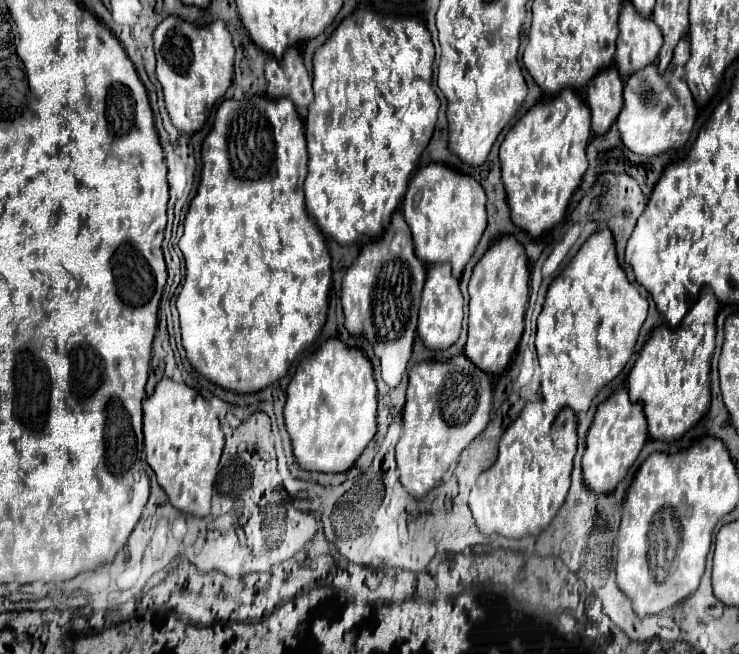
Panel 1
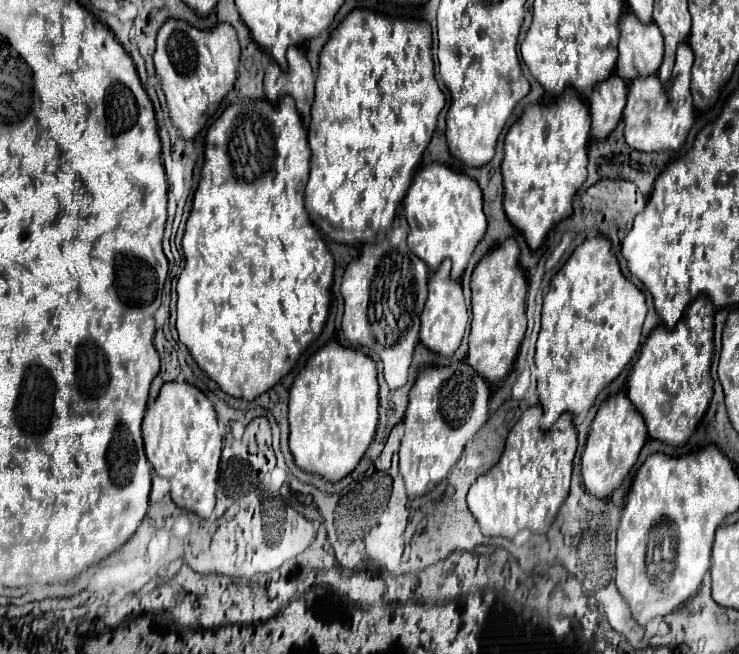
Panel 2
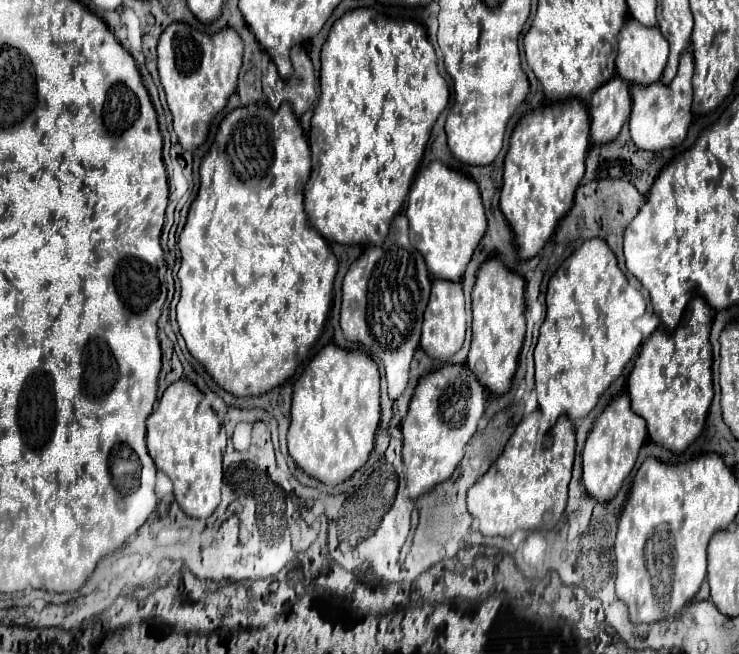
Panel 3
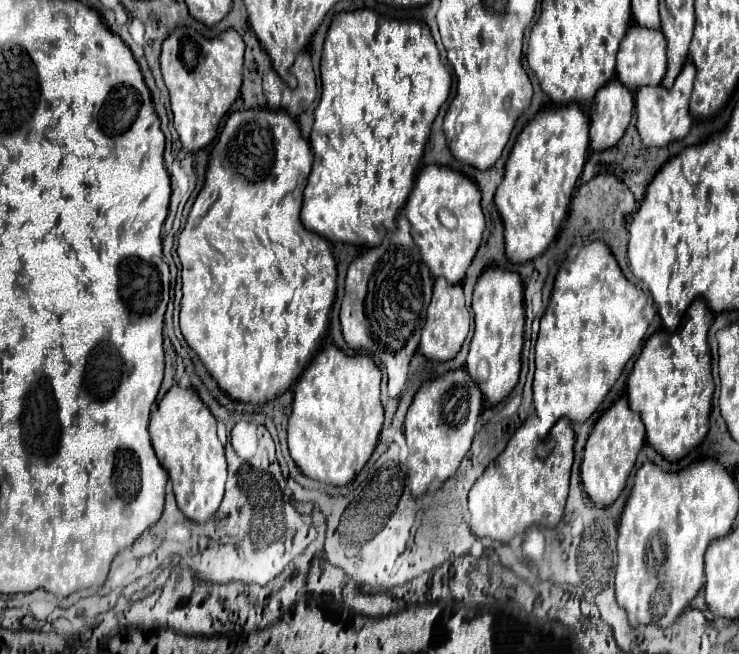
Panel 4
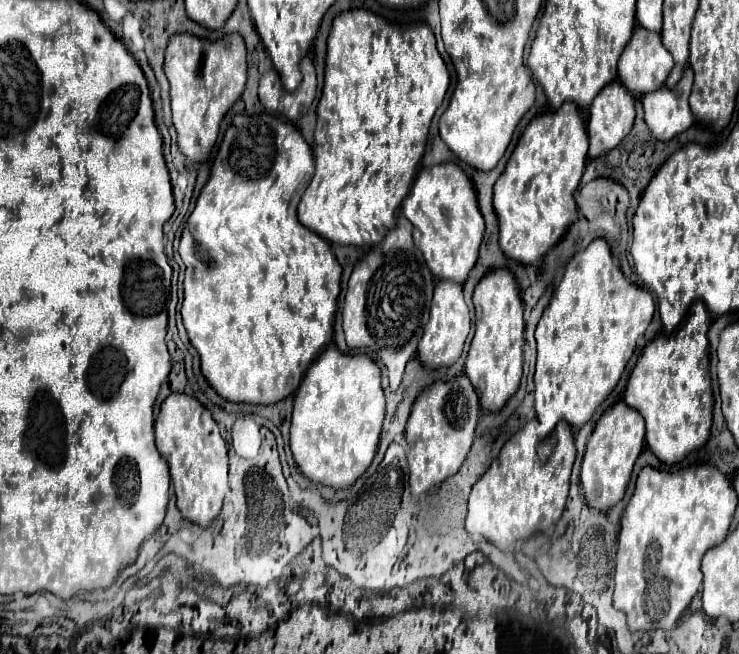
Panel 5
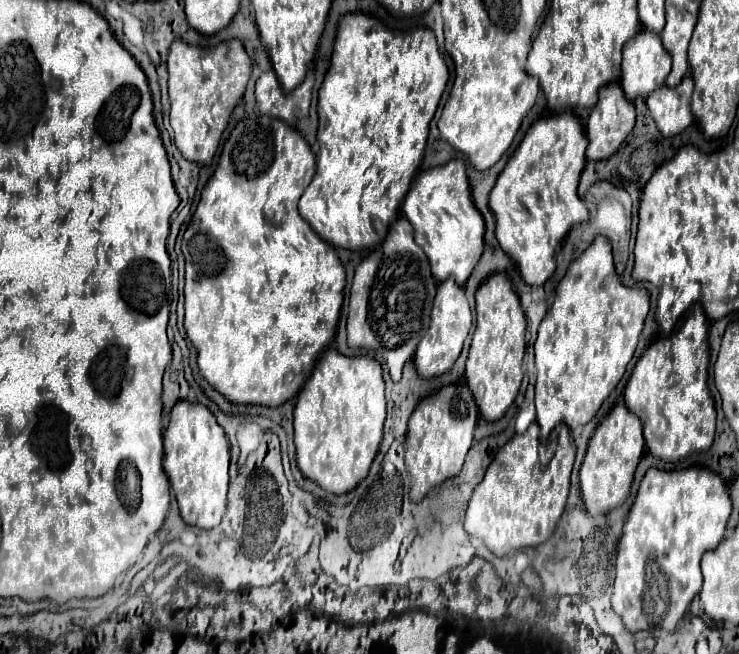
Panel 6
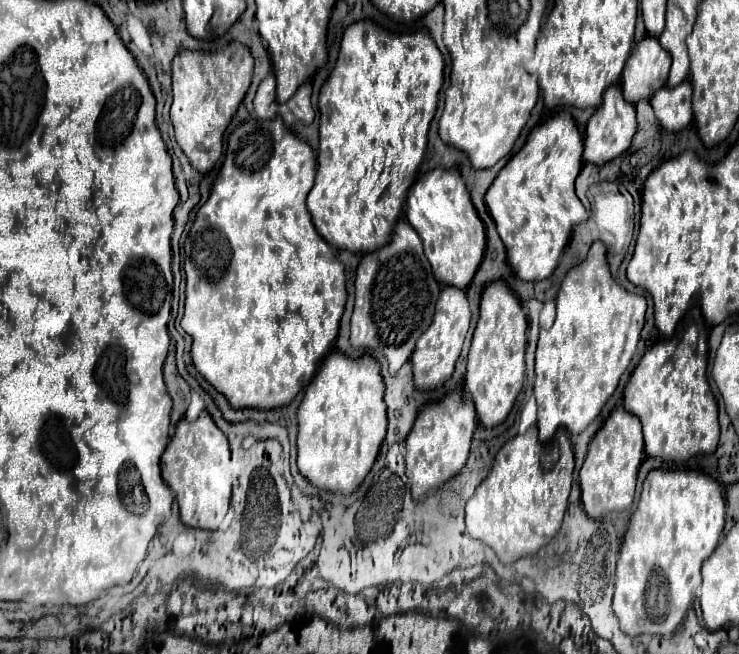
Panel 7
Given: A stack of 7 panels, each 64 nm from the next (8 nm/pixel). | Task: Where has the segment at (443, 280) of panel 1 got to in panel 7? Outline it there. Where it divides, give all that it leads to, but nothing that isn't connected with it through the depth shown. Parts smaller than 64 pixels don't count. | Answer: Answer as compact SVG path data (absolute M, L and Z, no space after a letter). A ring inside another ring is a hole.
M444 286L440 296L438 296L438 302L436 302L434 320L432 320L430 328L420 336L420 340L416 344L416 350L410 358L416 388L430 390L430 388L436 388L436 386L444 384L452 376L456 360L458 360L460 350L462 350L464 336L466 336L468 326L470 326L470 318L472 318L472 314L470 314L470 308L468 308L466 292L460 290L460 288Z

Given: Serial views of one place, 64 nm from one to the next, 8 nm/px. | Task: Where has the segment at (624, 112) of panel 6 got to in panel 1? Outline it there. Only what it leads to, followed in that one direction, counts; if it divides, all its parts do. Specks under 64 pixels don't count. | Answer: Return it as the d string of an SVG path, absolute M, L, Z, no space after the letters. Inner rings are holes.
M604 68L588 82L588 106L592 112L592 132L604 134L622 110L624 80L614 68Z

